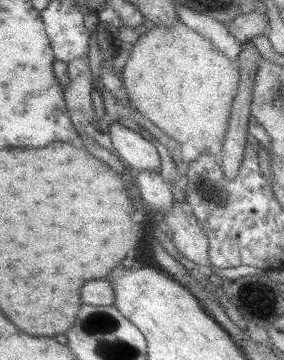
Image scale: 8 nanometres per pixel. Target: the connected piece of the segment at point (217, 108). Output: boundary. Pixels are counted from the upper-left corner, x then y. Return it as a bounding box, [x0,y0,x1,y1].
[123,21,241,155]

